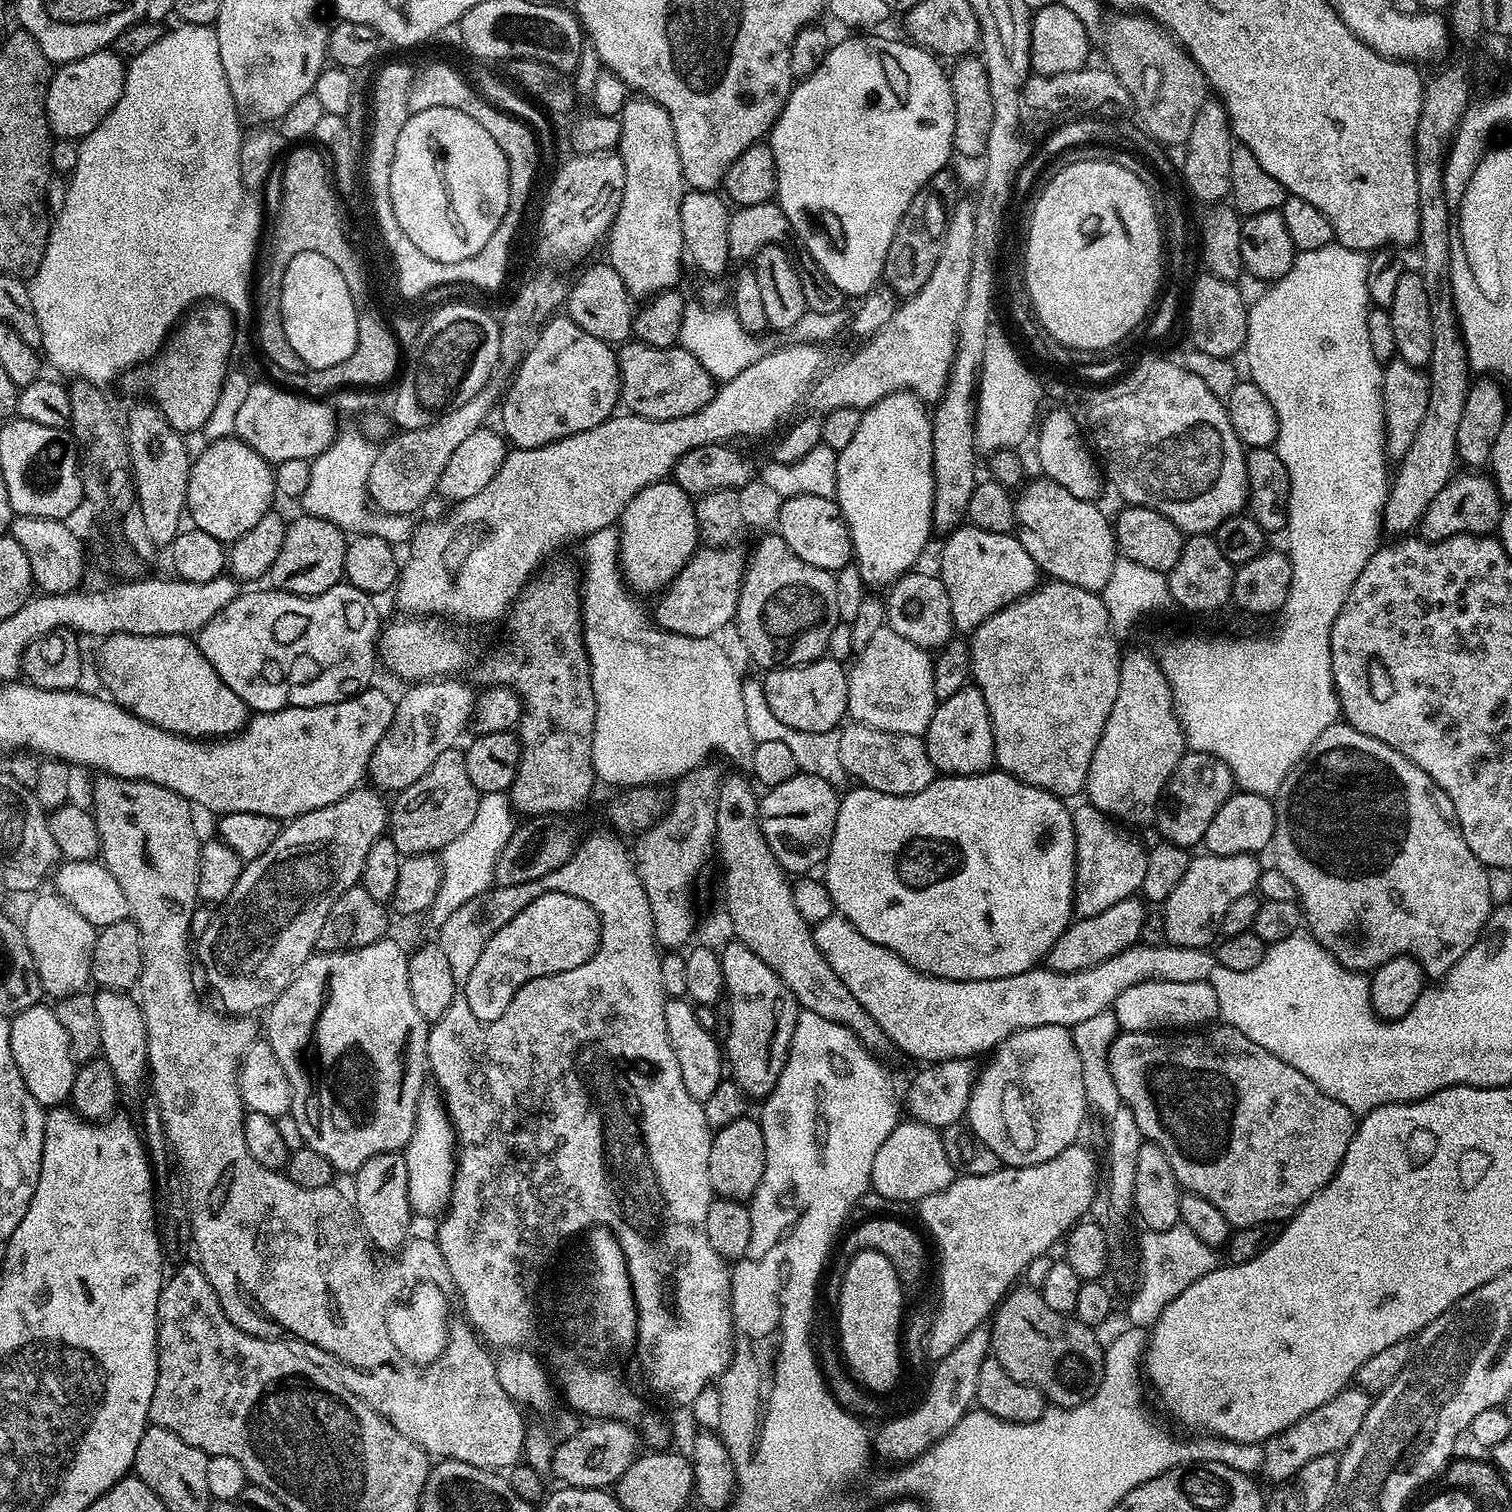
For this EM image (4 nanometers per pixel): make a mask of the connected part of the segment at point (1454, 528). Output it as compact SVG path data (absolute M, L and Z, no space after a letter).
M1464 470L1453 475L1448 485L1438 494L1438 498L1430 502L1426 514L1420 520L1418 532L1423 539L1434 541L1458 534L1486 536L1499 529L1501 511L1502 501L1491 475L1481 474L1476 470Z

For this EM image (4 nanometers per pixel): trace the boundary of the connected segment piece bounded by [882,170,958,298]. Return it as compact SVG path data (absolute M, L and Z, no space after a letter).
M945 170L934 174L930 182L906 206L906 214L898 222L898 230L890 242L890 250L886 254L884 263L883 283L891 288L897 297L907 298L922 287L926 278L934 270L944 245L944 235L948 233L950 213L956 207L958 193L956 193L956 176L952 170Z

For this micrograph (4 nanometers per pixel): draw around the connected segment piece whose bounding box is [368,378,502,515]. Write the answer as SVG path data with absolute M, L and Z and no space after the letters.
M493 378L484 383L484 388L470 402L462 402L458 410L450 410L445 416L439 416L430 426L410 428L401 431L388 445L381 447L370 469L368 498L379 511L390 514L416 514L423 509L425 502L433 499L436 484L450 462L450 454L458 450L465 438L470 438L474 430L485 427L488 415L493 415L497 407L502 384Z

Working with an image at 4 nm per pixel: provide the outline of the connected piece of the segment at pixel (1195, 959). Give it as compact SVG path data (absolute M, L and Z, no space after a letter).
M839 914L815 924L812 928L812 937L818 950L822 950L822 958L830 962L834 974L838 974L838 978L846 982L850 994L854 994L854 998L858 998L858 1002L866 1006L870 1018L878 1022L878 1026L889 1036L893 1045L916 1060L924 1060L920 1062L976 1058L979 1052L991 1053L1002 1041L1010 1038L1010 1034L1034 1026L1062 1026L1072 1029L1078 1022L1094 1018L1094 1014L1109 1011L1127 988L1135 988L1137 984L1147 980L1203 984L1210 973L1218 967L1215 955L1208 948L1191 948L1169 943L1156 947L1137 942L1132 947L1114 954L1114 958L1106 958L1106 962L1098 966L1077 972L1053 972L1047 966L1037 966L1029 972L1006 978L947 980L937 976L926 976L917 968L911 968L905 960L898 958L898 954L886 950L886 946L870 942L866 934L859 932L845 916Z

